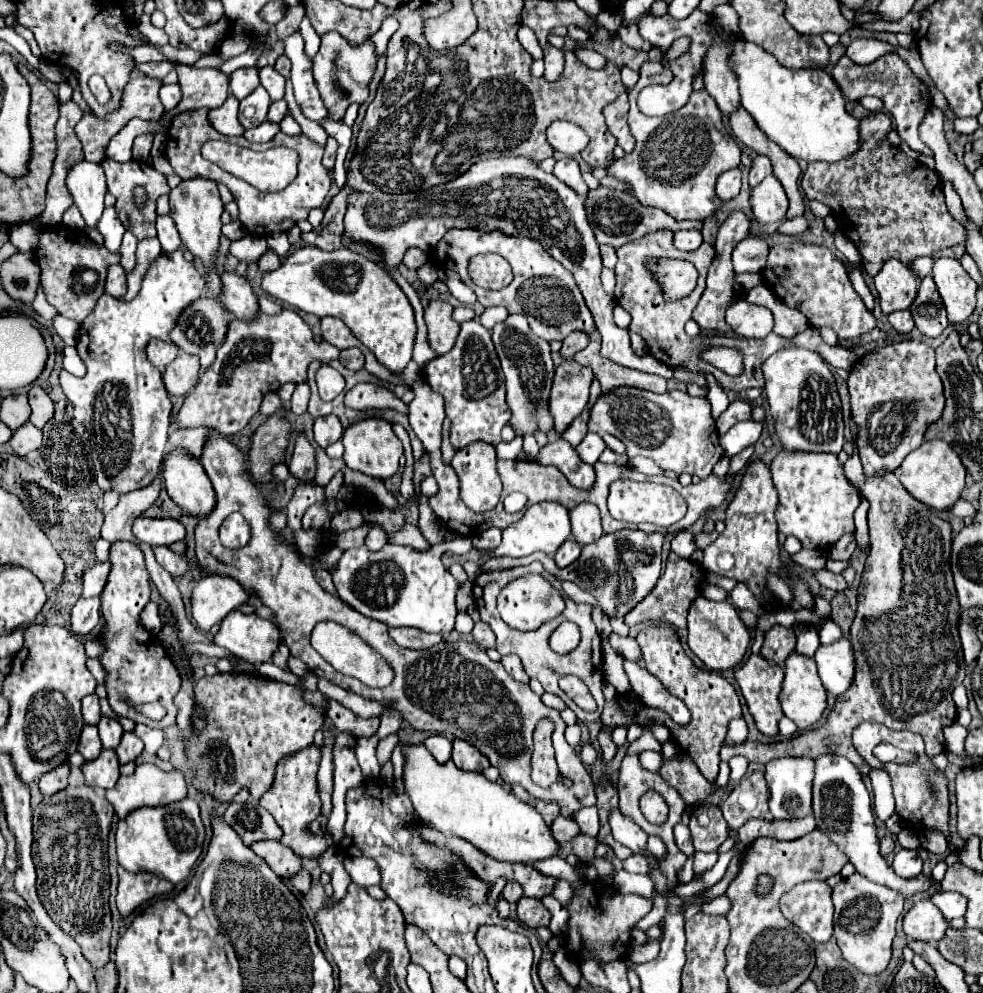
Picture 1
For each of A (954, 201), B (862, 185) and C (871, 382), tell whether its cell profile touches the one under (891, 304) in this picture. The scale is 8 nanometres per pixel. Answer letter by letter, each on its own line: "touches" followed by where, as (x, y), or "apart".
A: apart
B: touches (888, 260)
C: apart

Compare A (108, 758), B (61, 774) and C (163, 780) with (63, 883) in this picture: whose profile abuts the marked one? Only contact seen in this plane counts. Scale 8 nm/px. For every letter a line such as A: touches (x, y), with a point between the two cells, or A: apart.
A: touches (94, 787)
B: touches (56, 792)
C: touches (109, 801)

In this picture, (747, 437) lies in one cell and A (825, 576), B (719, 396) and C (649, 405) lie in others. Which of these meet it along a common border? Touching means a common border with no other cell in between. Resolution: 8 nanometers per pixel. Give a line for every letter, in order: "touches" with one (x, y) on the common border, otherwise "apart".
A: apart
B: apart
C: touches (720, 445)

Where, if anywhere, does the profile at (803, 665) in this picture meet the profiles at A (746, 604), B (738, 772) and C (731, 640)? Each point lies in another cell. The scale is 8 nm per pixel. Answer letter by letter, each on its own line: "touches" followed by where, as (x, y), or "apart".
A: apart
B: apart
C: apart

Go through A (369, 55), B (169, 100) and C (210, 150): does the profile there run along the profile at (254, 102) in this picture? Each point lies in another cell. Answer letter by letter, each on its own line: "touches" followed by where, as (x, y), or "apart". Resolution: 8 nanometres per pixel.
A: apart
B: apart
C: apart

